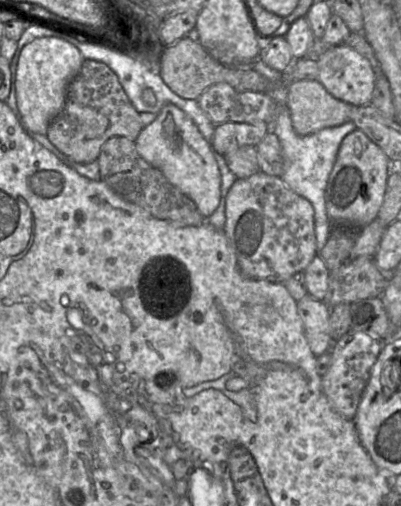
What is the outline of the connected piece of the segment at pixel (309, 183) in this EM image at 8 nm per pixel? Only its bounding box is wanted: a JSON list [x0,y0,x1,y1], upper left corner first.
[251,57,357,254]

